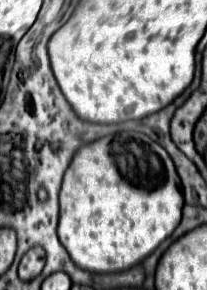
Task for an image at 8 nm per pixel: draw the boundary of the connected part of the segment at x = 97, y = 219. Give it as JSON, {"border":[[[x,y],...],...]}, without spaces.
{"border":[[[142,132],[98,138],[72,158],[60,190],[58,238],[76,266],[106,274],[140,264],[182,218],[182,188],[168,152]]]}

